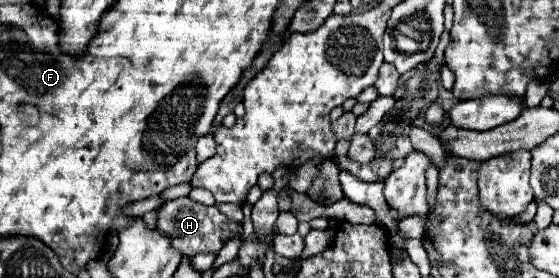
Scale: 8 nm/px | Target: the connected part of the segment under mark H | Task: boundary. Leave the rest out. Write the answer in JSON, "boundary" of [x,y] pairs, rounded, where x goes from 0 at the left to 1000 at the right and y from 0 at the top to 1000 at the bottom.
{"boundary":[[[313,712],[281,748],[281,813],[292,849],[306,856],[306,885],[324,906],[324,921],[349,921],[356,906],[388,914],[399,878],[420,849],[435,849],[435,806],[410,791],[403,770],[388,755],[388,741],[363,741],[342,712]]]}

